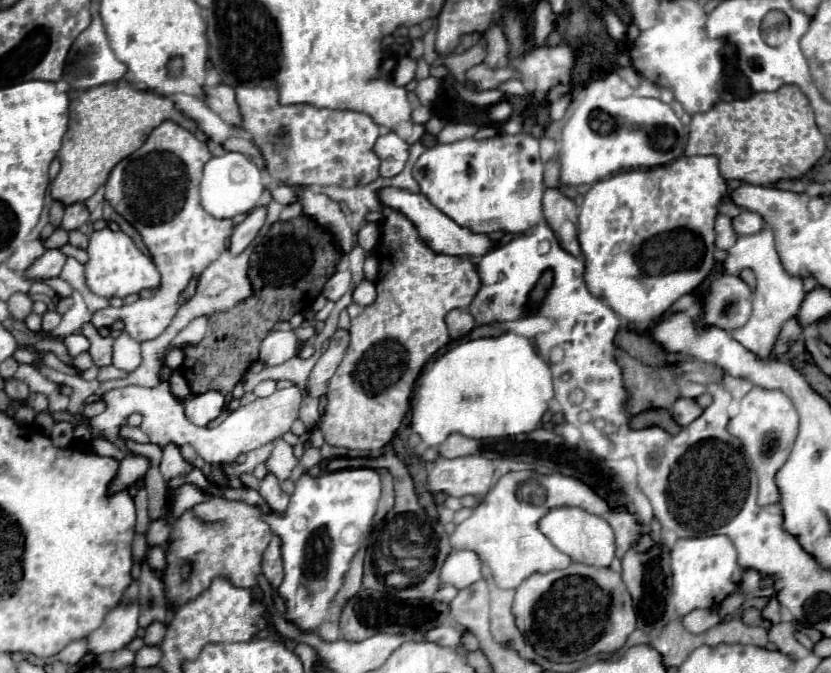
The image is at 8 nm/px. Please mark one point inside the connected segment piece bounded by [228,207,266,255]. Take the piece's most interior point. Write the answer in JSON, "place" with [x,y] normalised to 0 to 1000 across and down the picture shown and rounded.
{"place":[296,343]}

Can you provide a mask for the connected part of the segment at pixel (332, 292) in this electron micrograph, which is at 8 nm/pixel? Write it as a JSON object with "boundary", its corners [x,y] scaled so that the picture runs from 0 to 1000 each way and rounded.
{"boundary":[[[404,403],[395,421],[390,423],[390,432],[387,438],[397,447],[407,447],[419,429],[424,426],[424,418],[421,418],[421,403]]]}

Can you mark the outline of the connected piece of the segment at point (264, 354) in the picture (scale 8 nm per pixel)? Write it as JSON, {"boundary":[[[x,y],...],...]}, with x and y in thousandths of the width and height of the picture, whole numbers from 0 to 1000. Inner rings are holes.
{"boundary":[[[325,492],[313,516],[313,536],[318,542],[337,542],[359,525],[359,504],[354,492]]]}

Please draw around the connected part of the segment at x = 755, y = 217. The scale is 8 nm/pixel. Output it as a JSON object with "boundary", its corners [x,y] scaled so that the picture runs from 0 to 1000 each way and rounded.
{"boundary":[[[893,314],[883,325],[883,340],[888,349],[907,349],[907,346],[915,346],[919,337],[922,337],[919,325],[907,314]]]}

